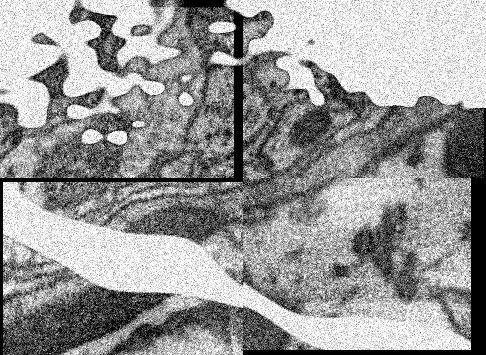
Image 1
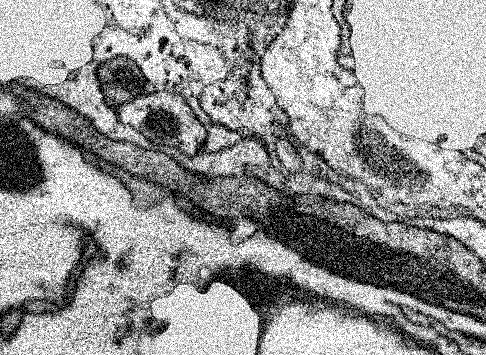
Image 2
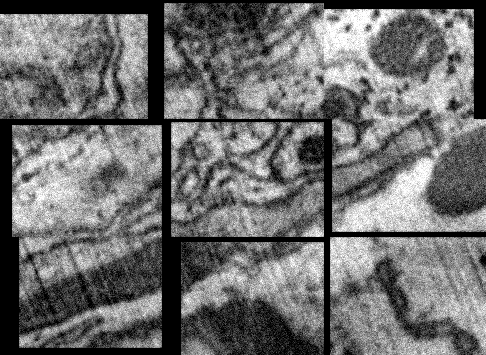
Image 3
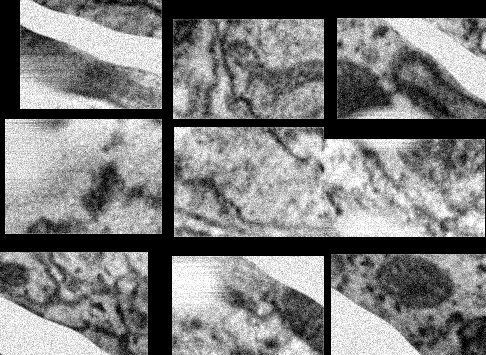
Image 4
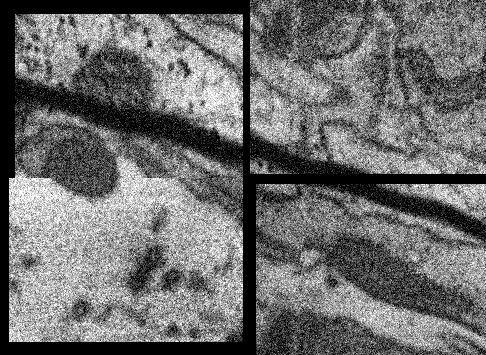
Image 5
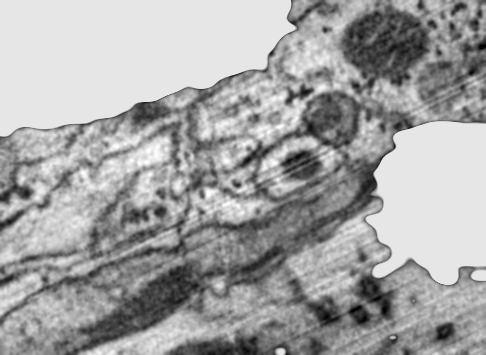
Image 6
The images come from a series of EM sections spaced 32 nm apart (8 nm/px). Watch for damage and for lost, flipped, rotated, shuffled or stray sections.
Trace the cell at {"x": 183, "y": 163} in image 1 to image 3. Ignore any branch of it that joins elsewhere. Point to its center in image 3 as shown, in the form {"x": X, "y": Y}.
{"x": 189, "y": 182}

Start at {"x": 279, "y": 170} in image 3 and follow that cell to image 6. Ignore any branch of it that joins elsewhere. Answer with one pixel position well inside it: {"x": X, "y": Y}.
{"x": 296, "y": 161}

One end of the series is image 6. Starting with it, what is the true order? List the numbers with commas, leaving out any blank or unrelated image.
6, 5, 4, 3, 2, 1

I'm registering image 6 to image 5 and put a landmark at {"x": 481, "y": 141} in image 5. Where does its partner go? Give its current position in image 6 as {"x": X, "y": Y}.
{"x": 23, "y": 154}

